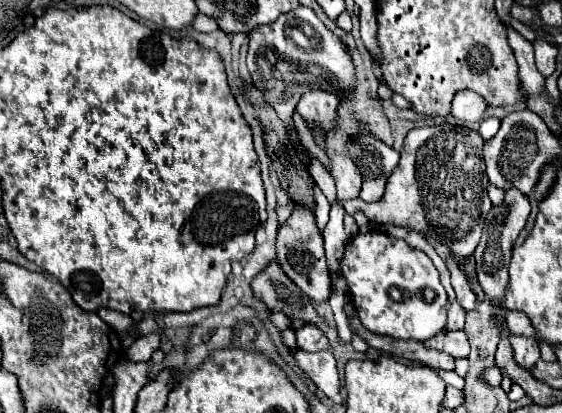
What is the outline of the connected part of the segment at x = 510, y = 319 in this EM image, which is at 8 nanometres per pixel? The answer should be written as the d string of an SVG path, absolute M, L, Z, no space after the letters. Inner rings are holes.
M506 311L506 327L512 333L520 333L520 335L532 337L532 325L528 325L528 317L524 317L522 313Z

